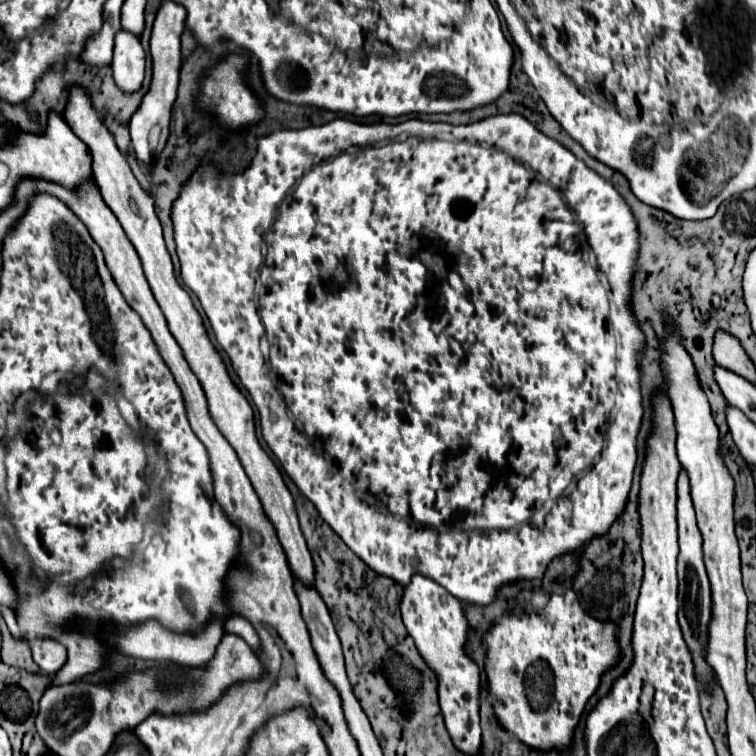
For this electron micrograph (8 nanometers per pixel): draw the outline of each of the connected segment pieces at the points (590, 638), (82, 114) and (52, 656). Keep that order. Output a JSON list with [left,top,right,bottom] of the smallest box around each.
[[485,585,619,751],[65,89,313,587],[27,639,67,673]]

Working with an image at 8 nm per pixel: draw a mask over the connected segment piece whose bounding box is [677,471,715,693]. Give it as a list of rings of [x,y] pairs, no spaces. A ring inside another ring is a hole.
[[[681,471],[677,481],[677,523],[679,523],[679,557],[677,557],[677,575],[679,575],[679,625],[683,631],[683,639],[691,651],[693,665],[695,665],[695,677],[701,685],[703,693],[713,691],[713,679],[715,673],[711,665],[705,661],[707,653],[707,641],[709,641],[709,623],[711,623],[711,583],[705,571],[703,563],[703,537],[699,533],[697,521],[695,521],[695,509],[689,495],[689,479],[687,473]]]

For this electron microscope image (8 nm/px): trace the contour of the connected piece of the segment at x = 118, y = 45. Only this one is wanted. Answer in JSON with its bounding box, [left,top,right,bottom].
[113,33,145,93]

